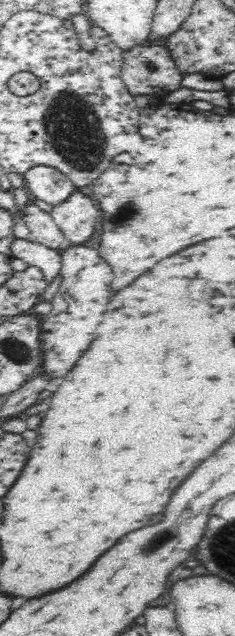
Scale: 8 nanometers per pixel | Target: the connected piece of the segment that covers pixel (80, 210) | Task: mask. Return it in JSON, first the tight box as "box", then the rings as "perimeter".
{"box":[50,189,100,245],"perimeter":[[[76,189],[64,203],[52,207],[50,215],[70,245],[81,245],[92,237],[96,221],[100,219],[100,209],[96,209],[93,198]]]}

